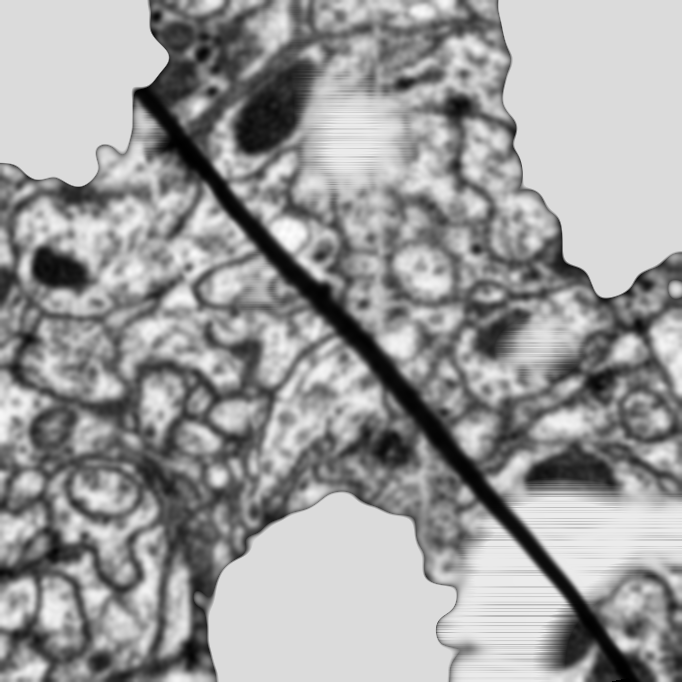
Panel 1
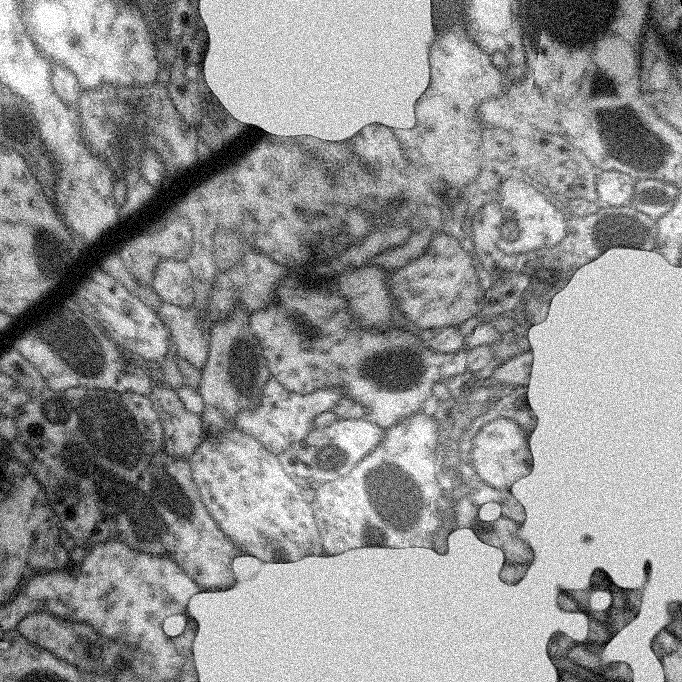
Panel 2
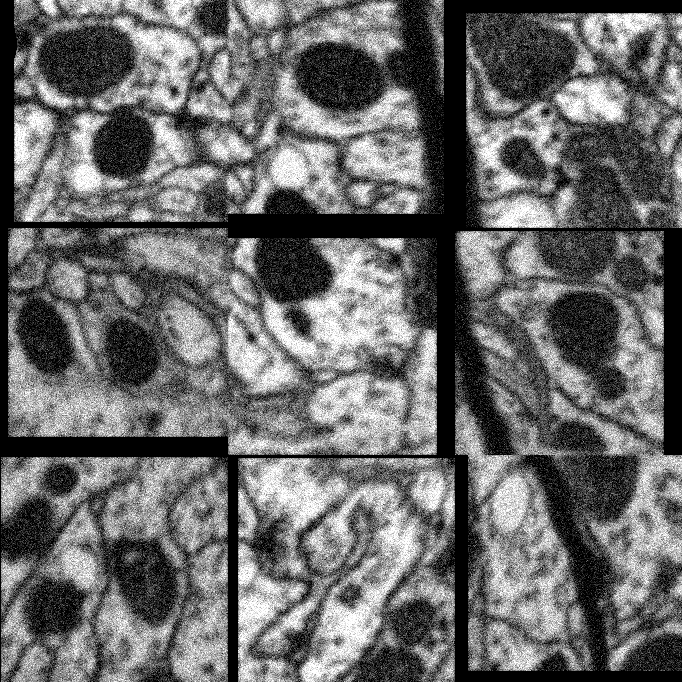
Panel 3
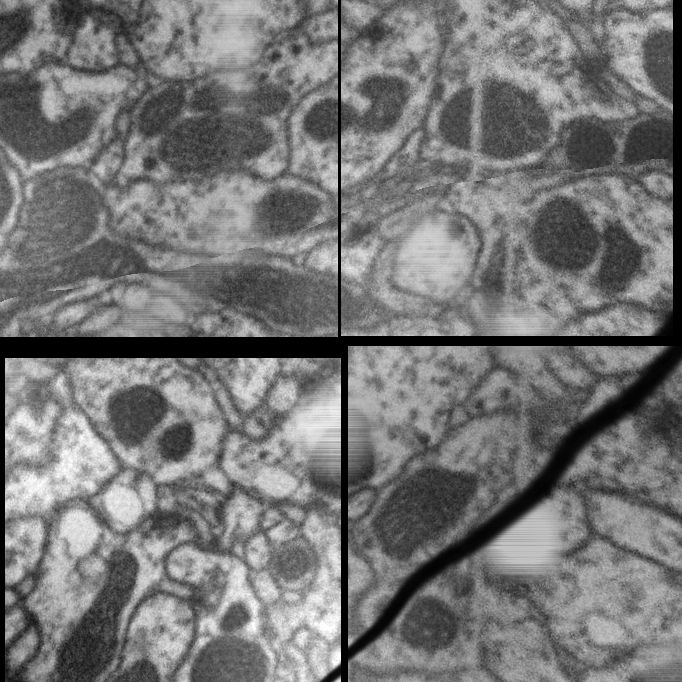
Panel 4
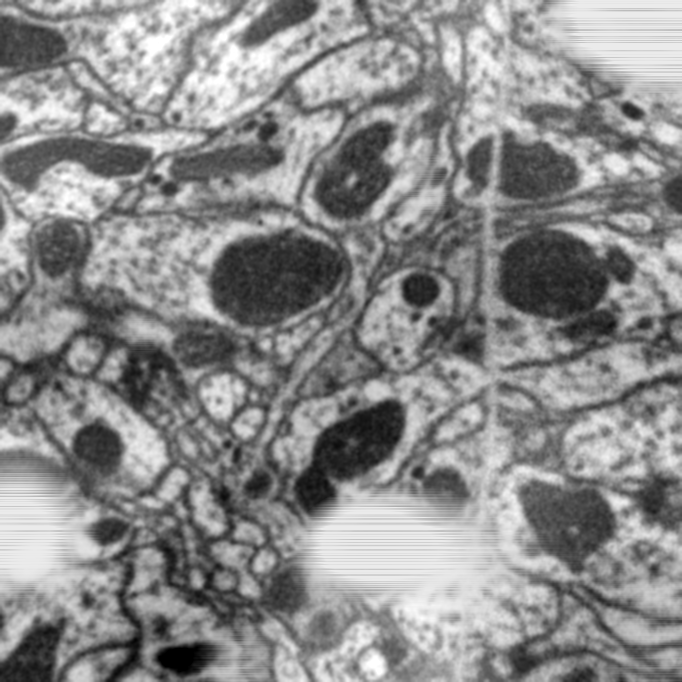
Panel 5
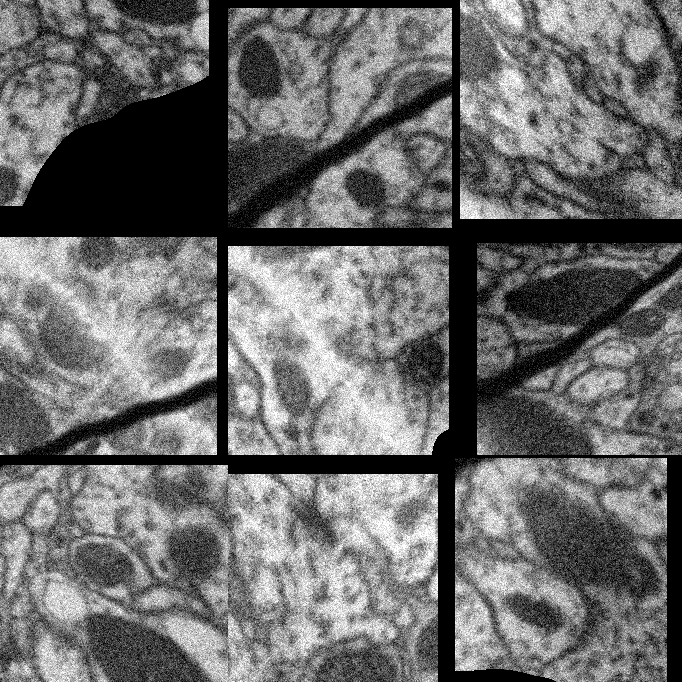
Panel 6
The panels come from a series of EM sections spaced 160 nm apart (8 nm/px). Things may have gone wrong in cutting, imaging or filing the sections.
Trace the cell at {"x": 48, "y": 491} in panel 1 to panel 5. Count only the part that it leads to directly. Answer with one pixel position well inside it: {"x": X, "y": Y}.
{"x": 49, "y": 613}

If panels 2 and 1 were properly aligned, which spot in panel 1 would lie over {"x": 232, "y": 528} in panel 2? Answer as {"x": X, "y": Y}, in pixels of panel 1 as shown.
{"x": 82, "y": 226}

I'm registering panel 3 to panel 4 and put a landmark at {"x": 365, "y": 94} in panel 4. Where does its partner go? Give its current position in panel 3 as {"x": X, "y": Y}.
{"x": 612, "y": 349}

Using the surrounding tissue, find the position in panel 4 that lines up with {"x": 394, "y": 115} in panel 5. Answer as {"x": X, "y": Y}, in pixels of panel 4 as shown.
{"x": 369, "y": 74}

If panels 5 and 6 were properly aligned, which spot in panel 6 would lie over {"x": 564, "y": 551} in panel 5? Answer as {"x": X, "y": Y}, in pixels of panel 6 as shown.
{"x": 680, "y": 78}

